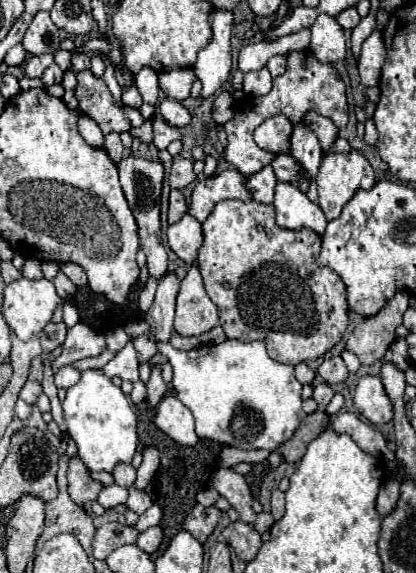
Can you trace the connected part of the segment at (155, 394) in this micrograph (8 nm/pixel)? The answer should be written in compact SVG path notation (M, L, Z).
M153 368L151 378L147 382L147 404L149 404L149 408L155 408L161 402L161 398L165 396L165 392L167 392L167 384L161 378L161 368Z

